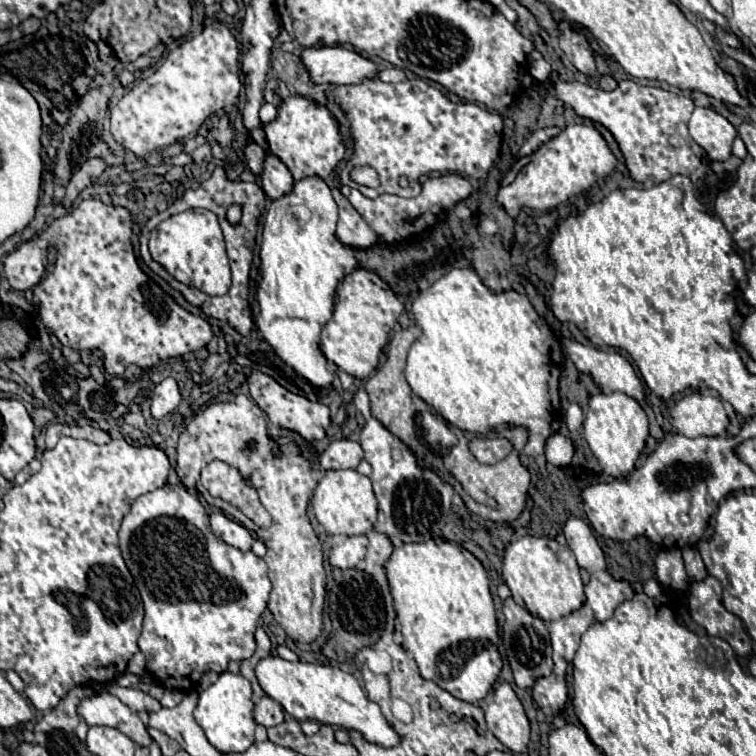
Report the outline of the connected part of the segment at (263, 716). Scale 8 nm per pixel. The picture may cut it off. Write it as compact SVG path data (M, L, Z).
M270 696L260 698L260 702L254 706L254 720L266 728L278 726L284 720L284 710L278 702L274 702Z

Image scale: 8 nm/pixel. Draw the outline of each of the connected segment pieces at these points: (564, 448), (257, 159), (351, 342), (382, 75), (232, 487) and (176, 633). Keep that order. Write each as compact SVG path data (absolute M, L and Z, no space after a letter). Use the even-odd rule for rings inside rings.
M552 434L546 442L546 460L554 466L568 466L574 456L574 444L568 436Z
M250 142L250 144L246 146L246 158L248 158L248 166L250 166L250 170L252 170L256 176L260 176L260 172L262 172L264 150L262 150L260 146L254 146L254 142Z
M356 268L336 288L334 318L322 330L324 356L340 370L356 378L368 378L376 370L380 354L388 344L390 330L403 311L404 305L399 297L378 274L366 268Z
M382 68L376 72L376 78L380 78L382 82L402 82L406 80L406 74L400 68Z
M210 462L202 470L202 486L224 502L236 506L242 514L246 514L260 528L268 528L272 518L258 502L258 494L252 486L246 486L238 470L226 466L224 462Z
M170 484L148 492L140 496L124 516L118 538L122 558L134 576L146 610L138 646L146 654L146 670L156 676L160 686L190 690L204 672L224 672L230 660L240 662L254 654L254 630L268 604L272 588L266 574L266 562L254 552L242 552L216 538L210 530L208 514L198 498L190 496L186 488L174 488Z

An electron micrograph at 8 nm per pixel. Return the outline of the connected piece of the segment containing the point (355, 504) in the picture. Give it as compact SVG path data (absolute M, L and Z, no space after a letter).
M328 470L316 486L316 492L312 496L312 510L328 534L360 536L374 528L378 502L374 498L372 482L368 476L362 476L356 470Z

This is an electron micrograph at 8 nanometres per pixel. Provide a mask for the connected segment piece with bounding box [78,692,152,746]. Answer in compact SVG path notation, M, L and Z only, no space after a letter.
M100 692L92 698L82 700L78 706L78 714L90 726L110 726L132 738L138 746L150 746L152 738L138 714L108 692Z

